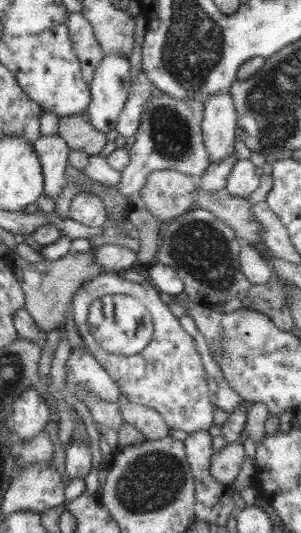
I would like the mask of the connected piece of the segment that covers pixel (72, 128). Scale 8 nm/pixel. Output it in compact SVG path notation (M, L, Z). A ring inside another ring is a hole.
M86 112L60 117L58 136L64 138L70 150L81 150L96 155L104 150L109 141L106 134L93 128Z

